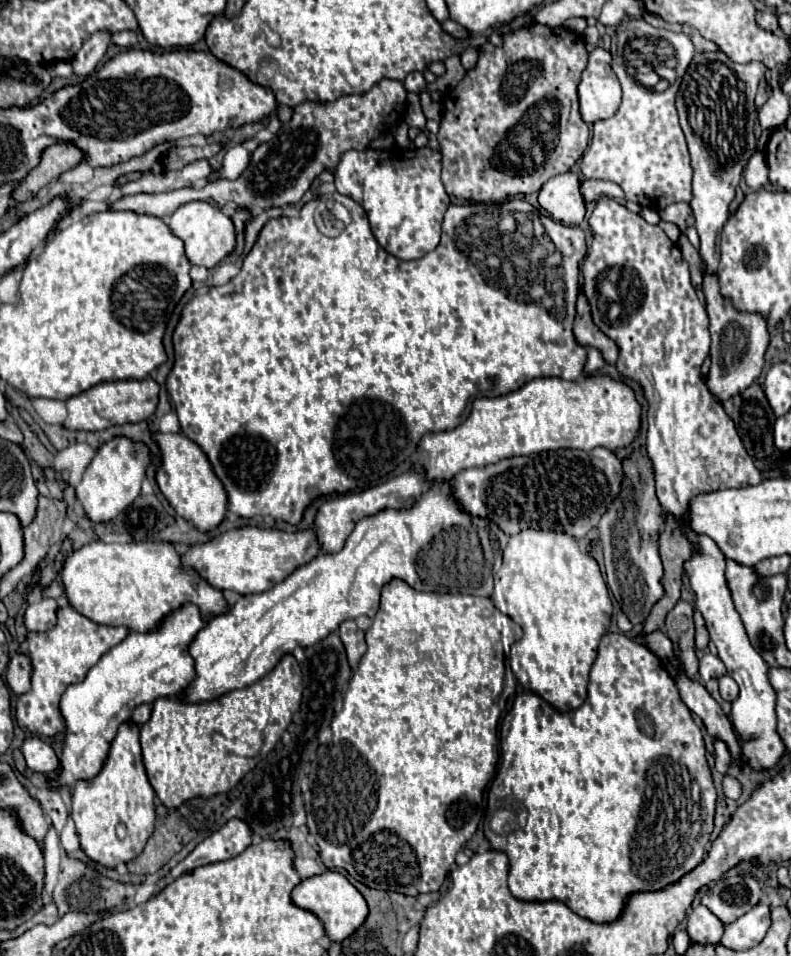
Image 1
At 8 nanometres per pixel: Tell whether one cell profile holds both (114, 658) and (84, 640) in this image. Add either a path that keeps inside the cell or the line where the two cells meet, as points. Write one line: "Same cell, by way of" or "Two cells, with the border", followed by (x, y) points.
Two cells, with the border (64, 721), (60, 712), (60, 700), (67, 687), (84, 681), (87, 673), (99, 662), (99, 659), (109, 649), (121, 643), (130, 631)

